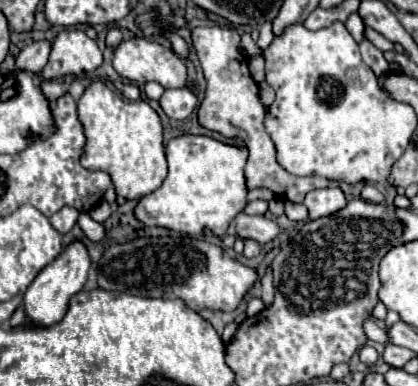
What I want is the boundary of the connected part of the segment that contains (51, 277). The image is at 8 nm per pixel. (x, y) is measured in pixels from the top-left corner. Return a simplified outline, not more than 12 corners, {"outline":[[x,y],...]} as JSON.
{"outline":[[80,241],[46,265],[24,295],[26,323],[62,321],[90,257]]}

